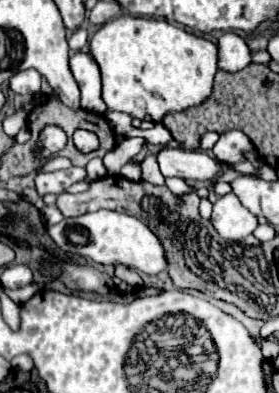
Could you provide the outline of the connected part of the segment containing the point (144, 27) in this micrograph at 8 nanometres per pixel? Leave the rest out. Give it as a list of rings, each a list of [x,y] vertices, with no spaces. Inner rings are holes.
[[[117,16],[103,24],[89,42],[89,54],[97,62],[103,78],[103,98],[107,110],[127,112],[139,120],[161,122],[169,112],[183,112],[191,106],[199,106],[209,98],[213,76],[217,72],[217,46],[205,38],[199,38],[183,28],[177,28],[165,20],[139,18],[139,16]]]

